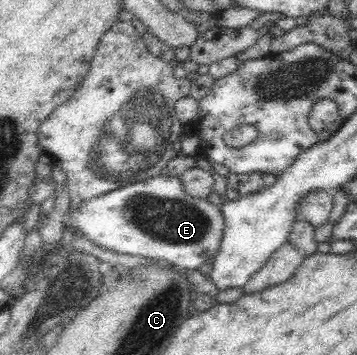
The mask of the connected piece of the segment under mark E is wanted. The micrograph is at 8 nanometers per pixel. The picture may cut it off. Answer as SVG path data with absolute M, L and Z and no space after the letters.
M155 175L155 177L122 185L99 197L80 201L74 208L68 209L65 229L72 229L77 235L79 233L85 235L87 240L89 239L91 243L105 250L165 260L174 266L189 270L198 269L207 258L213 259L218 252L224 228L224 217L217 205L209 202L207 197L197 199L187 195L183 191L180 177L181 175L177 177Z

